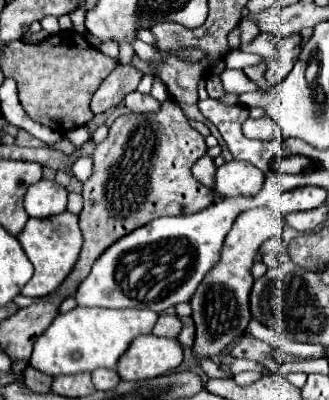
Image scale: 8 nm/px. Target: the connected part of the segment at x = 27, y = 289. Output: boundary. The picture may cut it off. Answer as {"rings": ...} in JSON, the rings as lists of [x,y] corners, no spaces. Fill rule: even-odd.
{"rings":[[[64,211],[60,215],[52,215],[46,219],[28,219],[24,231],[18,235],[18,241],[20,241],[22,249],[26,251],[30,263],[34,263],[34,277],[24,285],[22,295],[46,297],[64,283],[64,279],[72,273],[72,269],[78,261],[80,247],[82,247],[82,233],[78,227],[78,217],[70,211]],[[58,225],[66,225],[68,233],[58,235],[56,233]]]}

